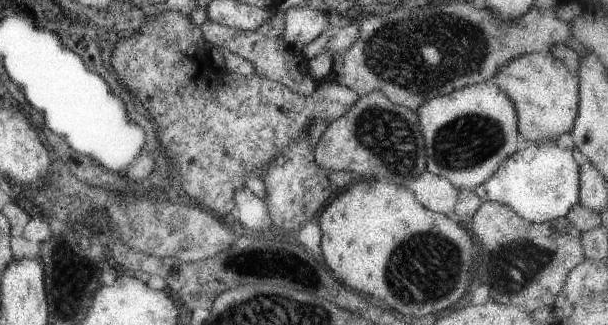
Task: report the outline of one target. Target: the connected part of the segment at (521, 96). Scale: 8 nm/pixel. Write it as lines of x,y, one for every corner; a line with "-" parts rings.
529,52
510,59
506,65
498,67
498,71
492,75
494,85
510,99
514,113
516,113
516,133
519,137
529,142
540,142
552,140
563,133
570,132
574,124
578,104
577,75
572,75
568,69
567,62
554,58
548,52

